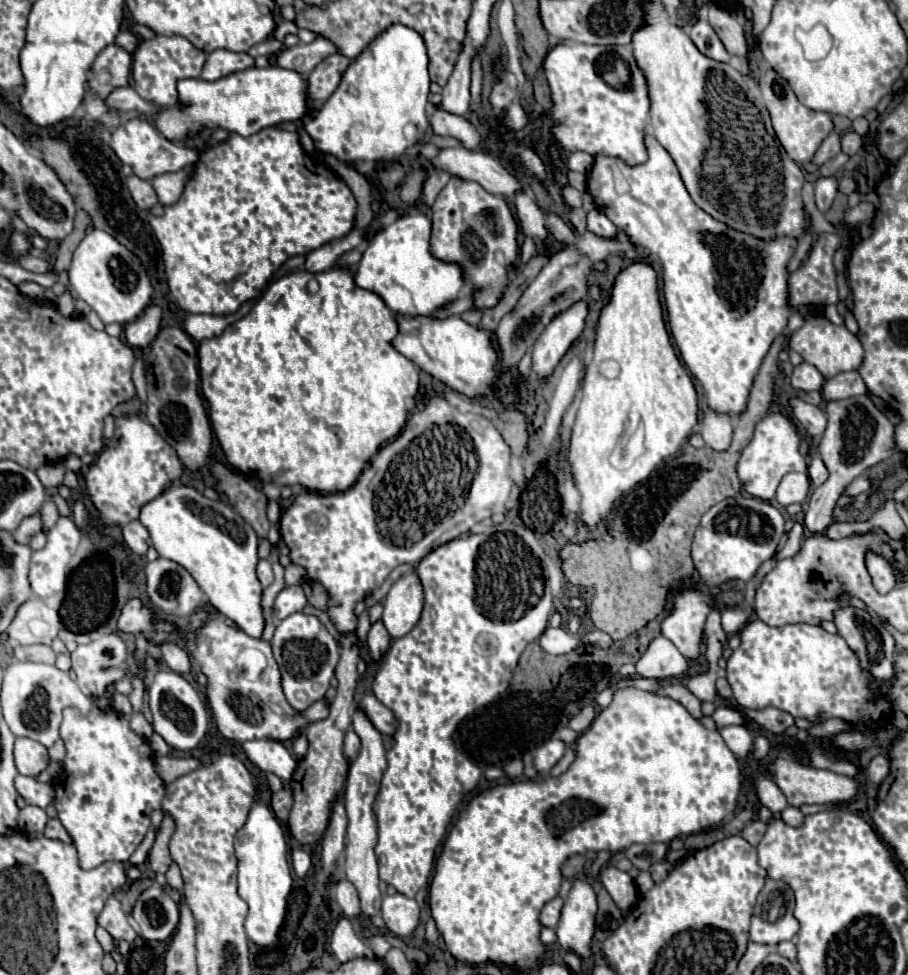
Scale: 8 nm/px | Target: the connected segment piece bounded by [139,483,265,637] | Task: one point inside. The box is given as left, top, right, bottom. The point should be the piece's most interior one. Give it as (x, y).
(208, 538)

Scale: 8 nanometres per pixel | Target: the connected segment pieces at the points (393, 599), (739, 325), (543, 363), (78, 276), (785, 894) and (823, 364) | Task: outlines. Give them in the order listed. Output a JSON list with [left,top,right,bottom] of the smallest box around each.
[[383,571,423,639],[587,135,797,419],[531,301,587,379],[69,229,153,323],[751,877,799,945],[789,307,863,379]]

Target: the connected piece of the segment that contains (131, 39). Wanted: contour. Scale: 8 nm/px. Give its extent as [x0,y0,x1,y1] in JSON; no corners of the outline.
[115,31,139,53]

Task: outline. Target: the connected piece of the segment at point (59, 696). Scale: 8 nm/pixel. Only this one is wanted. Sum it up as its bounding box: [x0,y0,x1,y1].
[1,661,91,747]

